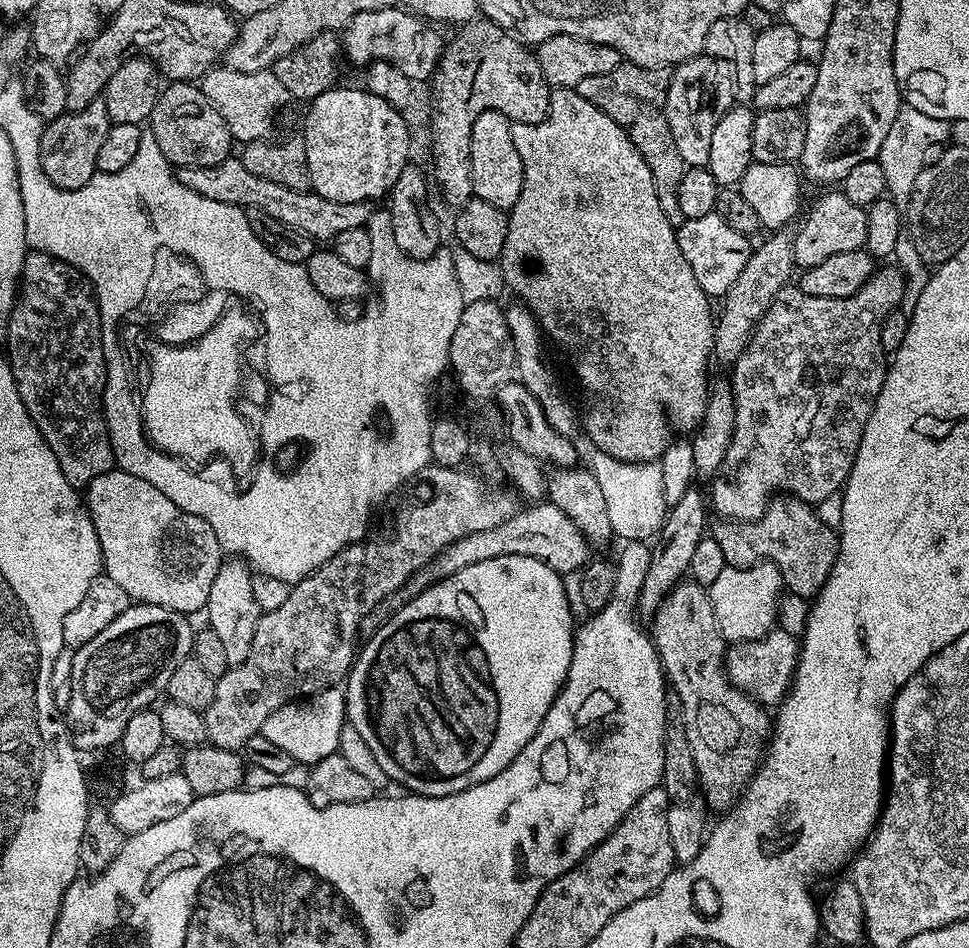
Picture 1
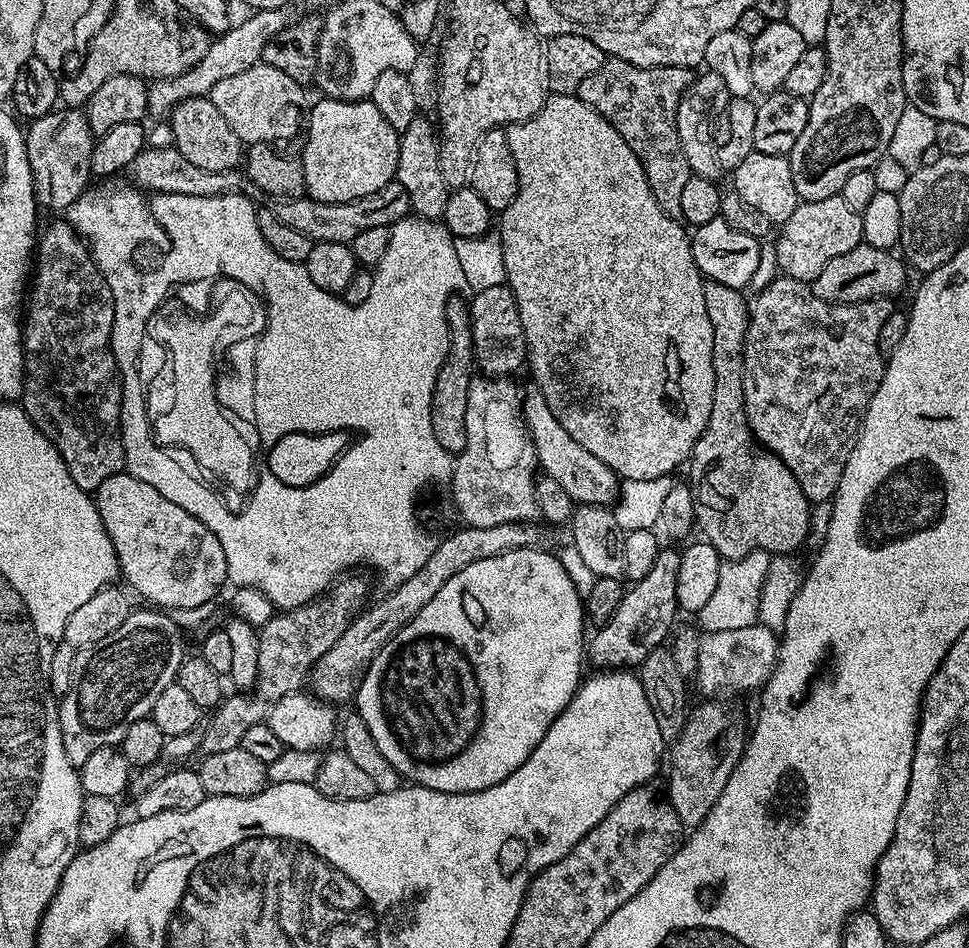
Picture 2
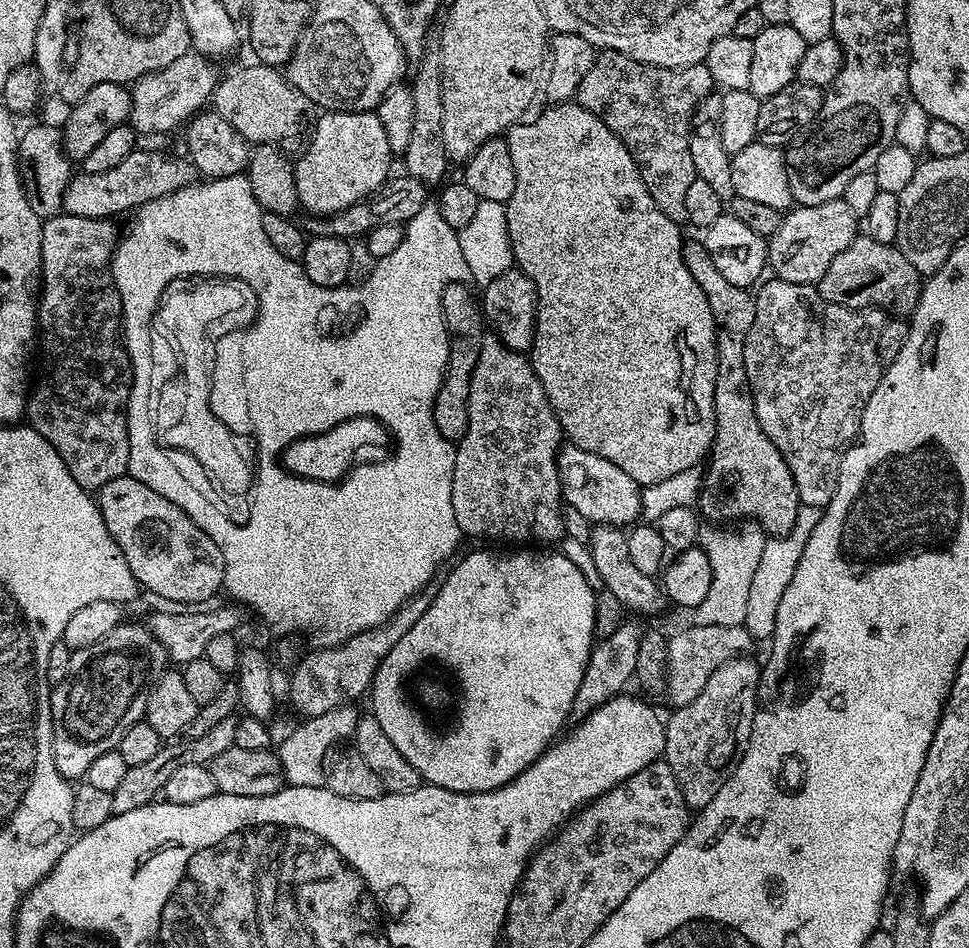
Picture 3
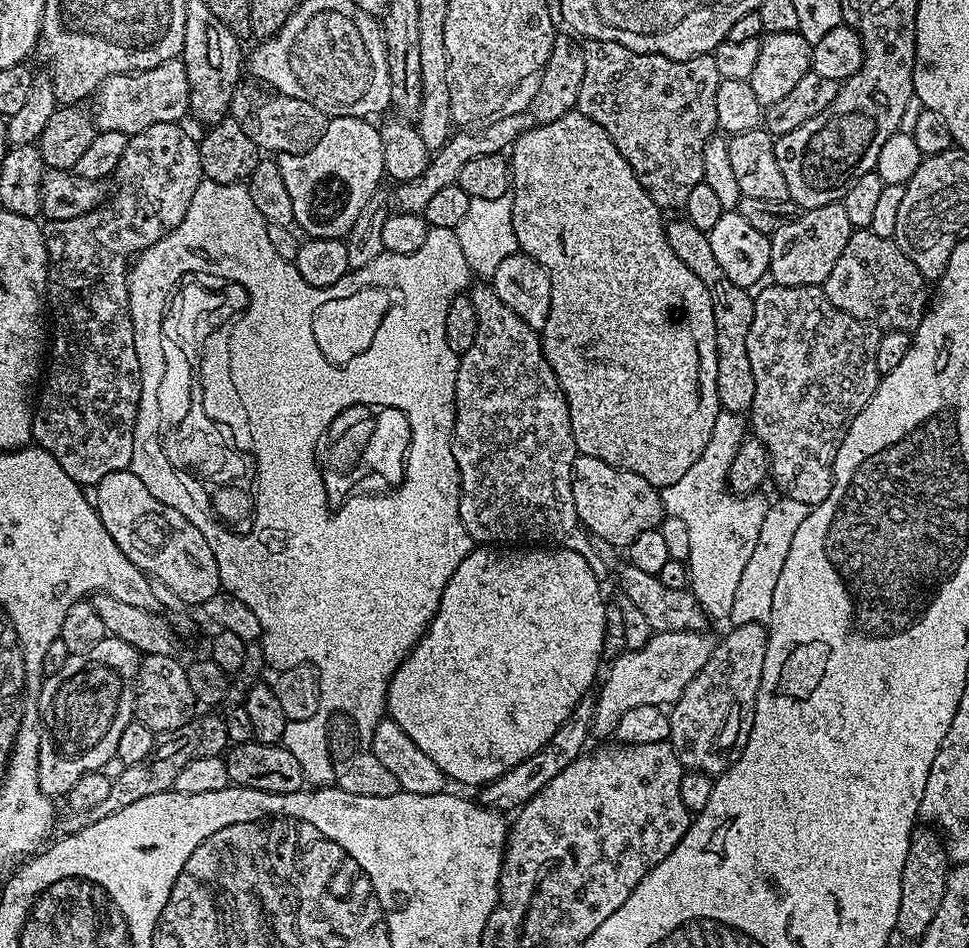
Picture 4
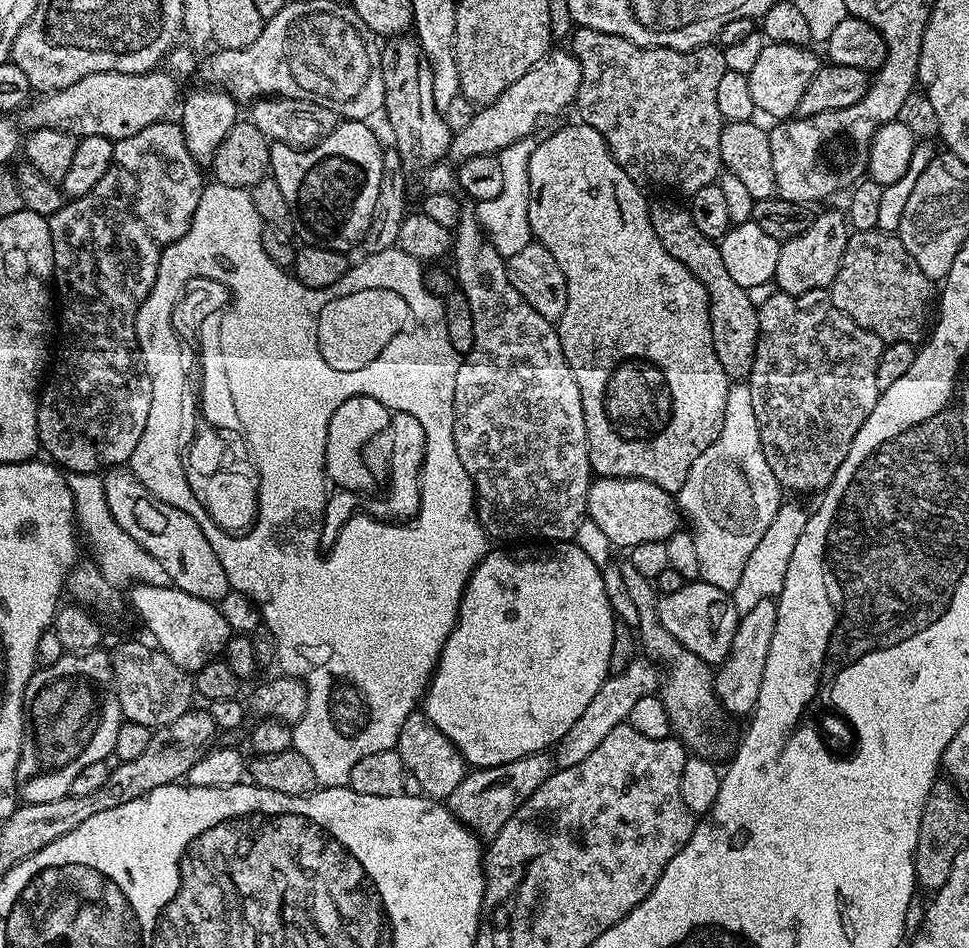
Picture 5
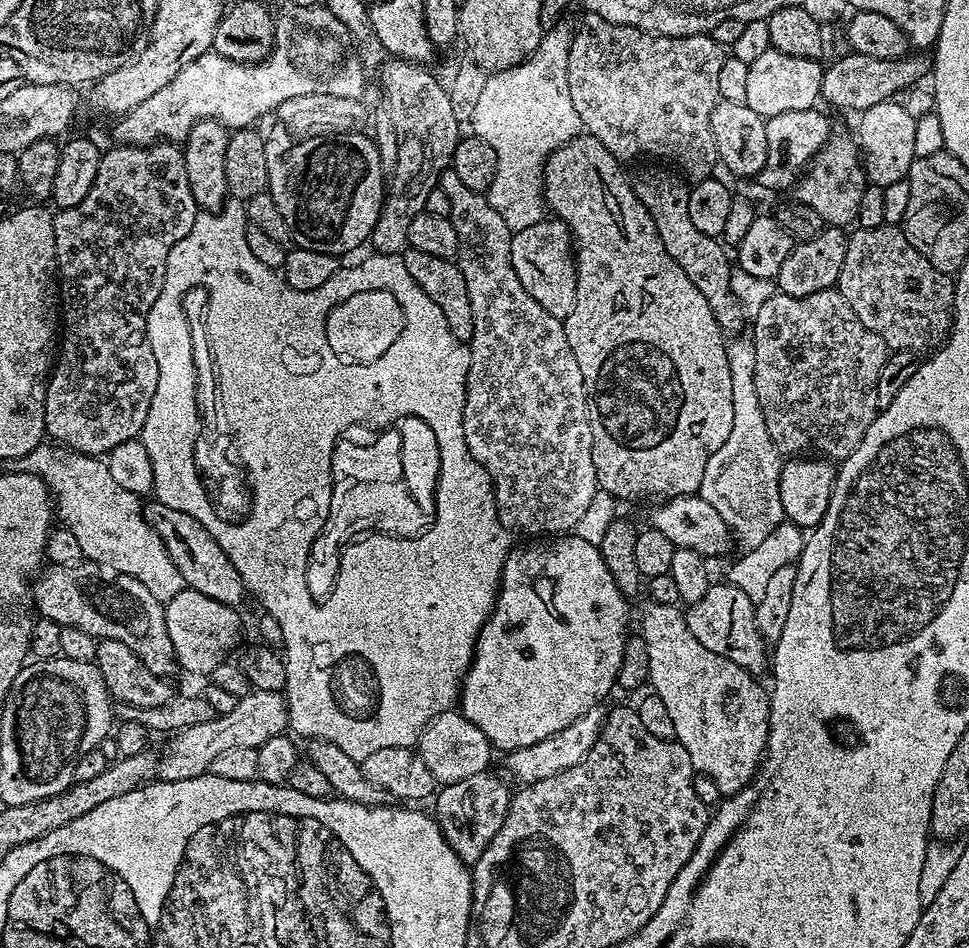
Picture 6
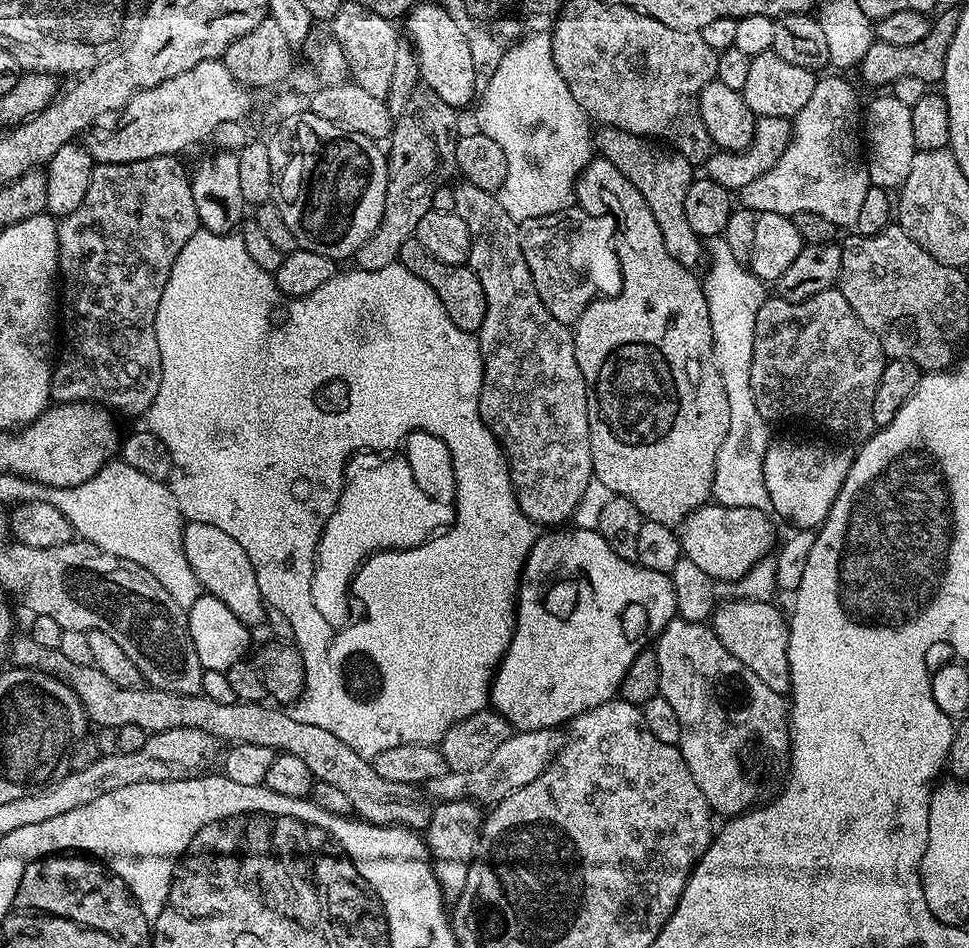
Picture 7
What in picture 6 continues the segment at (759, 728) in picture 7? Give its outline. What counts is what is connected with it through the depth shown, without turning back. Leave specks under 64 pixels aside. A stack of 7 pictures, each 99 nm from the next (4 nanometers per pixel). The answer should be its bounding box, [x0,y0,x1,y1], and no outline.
[639,602,769,798]

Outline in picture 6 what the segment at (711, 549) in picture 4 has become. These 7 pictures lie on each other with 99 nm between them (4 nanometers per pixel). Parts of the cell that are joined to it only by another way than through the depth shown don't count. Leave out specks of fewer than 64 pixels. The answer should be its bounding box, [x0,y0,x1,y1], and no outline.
[699,339,784,542]

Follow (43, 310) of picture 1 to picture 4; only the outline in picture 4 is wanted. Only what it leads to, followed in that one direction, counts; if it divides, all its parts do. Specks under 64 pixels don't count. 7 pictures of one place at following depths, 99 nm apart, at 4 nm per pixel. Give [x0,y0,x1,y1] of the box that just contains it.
[32,122,204,486]

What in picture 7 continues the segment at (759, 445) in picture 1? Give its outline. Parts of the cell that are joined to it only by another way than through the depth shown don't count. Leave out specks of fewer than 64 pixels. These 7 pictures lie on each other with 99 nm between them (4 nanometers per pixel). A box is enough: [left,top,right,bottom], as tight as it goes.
[750,286,886,442]

